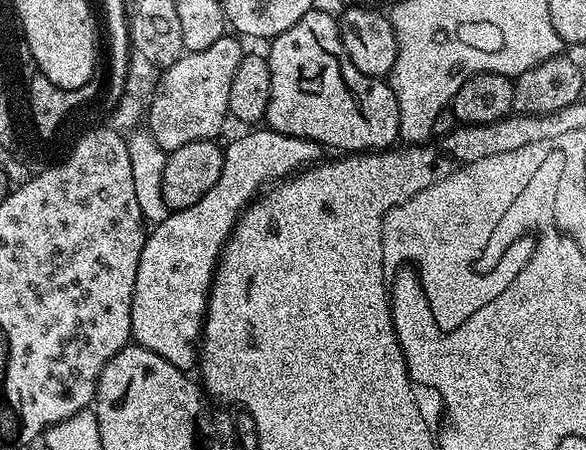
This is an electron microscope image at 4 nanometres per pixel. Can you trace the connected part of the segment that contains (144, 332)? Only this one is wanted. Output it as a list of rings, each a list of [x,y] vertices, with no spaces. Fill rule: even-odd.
[[[256,126],[245,132],[248,132],[245,136],[226,144],[222,174],[218,174],[218,182],[210,186],[208,193],[198,198],[194,206],[169,211],[168,217],[144,237],[130,310],[132,340],[154,350],[158,358],[166,358],[170,366],[185,370],[197,367],[198,345],[204,331],[212,273],[240,213],[265,186],[279,182],[321,159],[321,145],[312,140],[278,134],[267,126]]]

